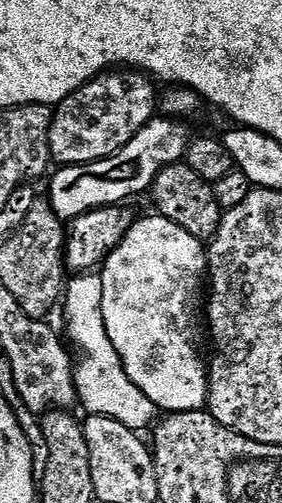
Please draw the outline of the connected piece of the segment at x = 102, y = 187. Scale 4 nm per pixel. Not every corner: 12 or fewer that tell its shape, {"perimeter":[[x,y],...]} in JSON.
{"perimeter":[[155,117],[124,149],[49,176],[64,221],[151,190],[192,132]]}

